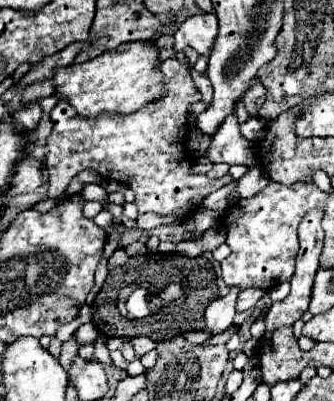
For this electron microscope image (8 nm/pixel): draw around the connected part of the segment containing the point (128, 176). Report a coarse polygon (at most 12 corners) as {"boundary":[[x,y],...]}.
{"boundary":[[162,61],[166,97],[132,115],[82,119],[58,101],[48,197],[94,169],[172,215],[222,179],[190,173],[184,147],[200,91]]}

